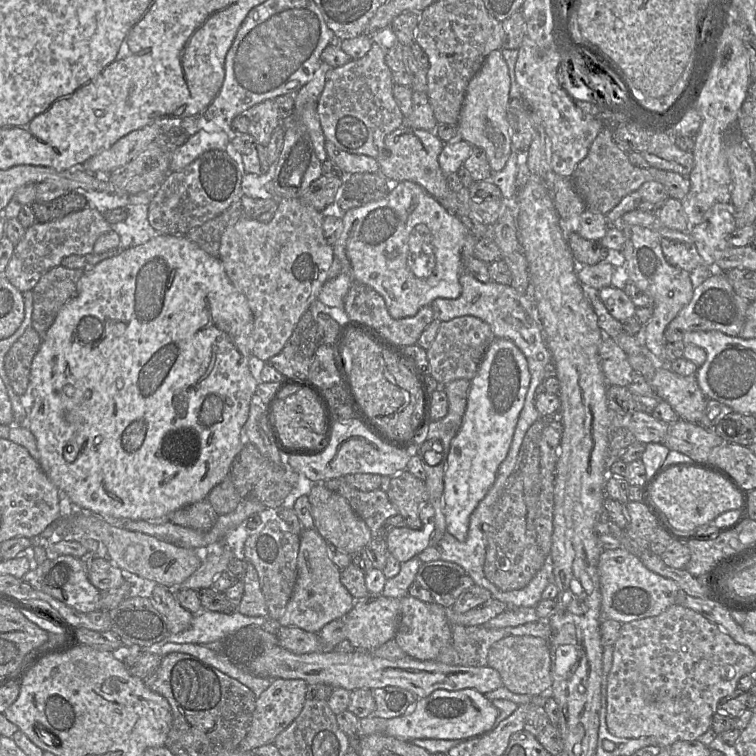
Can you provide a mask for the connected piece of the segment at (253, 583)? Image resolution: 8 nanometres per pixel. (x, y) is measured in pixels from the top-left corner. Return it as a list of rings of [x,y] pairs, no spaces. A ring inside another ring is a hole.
[[[247,560],[243,582],[244,591],[237,610],[246,616],[267,616],[267,604],[260,588],[257,571]]]

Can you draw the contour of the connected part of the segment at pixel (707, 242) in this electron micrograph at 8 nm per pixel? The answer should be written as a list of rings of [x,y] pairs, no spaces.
[[[731,202],[715,204],[700,224],[689,228],[703,266],[714,267],[715,252],[729,247],[727,239],[736,228]]]

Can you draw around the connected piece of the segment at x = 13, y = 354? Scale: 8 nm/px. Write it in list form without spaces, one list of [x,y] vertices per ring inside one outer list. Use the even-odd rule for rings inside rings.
[[[32,327],[27,328],[5,355],[5,372],[12,389],[19,396],[28,389],[32,360],[41,342],[42,337]]]

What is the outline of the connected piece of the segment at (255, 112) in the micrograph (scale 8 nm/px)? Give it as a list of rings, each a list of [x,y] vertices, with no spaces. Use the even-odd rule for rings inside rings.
[[[265,100],[246,110],[242,115],[249,119],[248,134],[256,143],[267,146],[274,130],[280,124],[279,109],[275,100]]]

